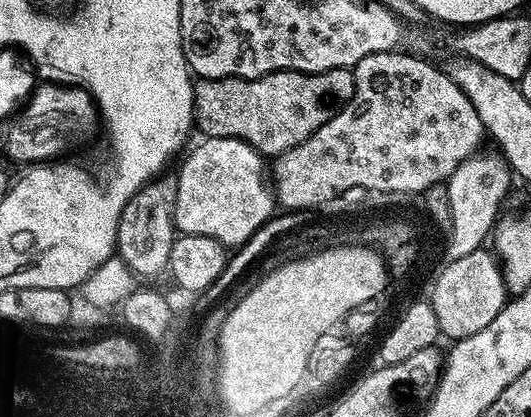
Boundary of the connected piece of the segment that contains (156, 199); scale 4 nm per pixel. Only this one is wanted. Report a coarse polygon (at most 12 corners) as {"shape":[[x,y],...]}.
{"shape":[[176,173],[127,200],[116,253],[136,277],[168,269]]}

